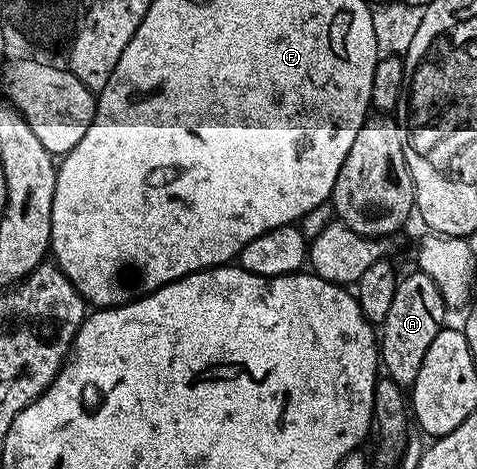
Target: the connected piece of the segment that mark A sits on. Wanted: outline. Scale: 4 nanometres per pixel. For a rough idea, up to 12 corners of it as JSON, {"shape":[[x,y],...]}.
{"shape":[[421,270],[381,324],[384,374],[410,388],[447,313]]}

